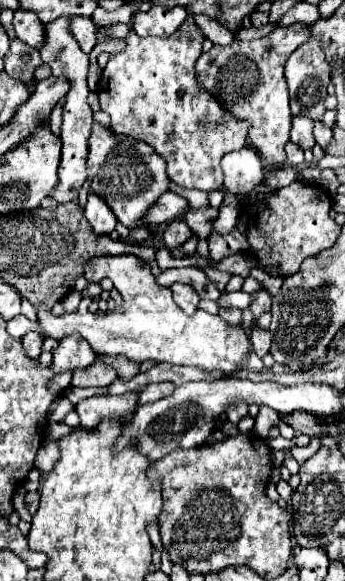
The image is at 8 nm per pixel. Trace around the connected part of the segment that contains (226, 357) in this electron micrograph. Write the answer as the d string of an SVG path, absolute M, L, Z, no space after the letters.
M135 256L91 258L84 268L84 277L95 283L100 282L103 278L110 278L113 286L122 295L123 305L120 305L113 312L111 310L107 310L107 312L89 312L87 304L82 299L76 312L63 312L61 316L55 316L51 312L51 308L47 308L41 302L41 304L37 304L37 324L43 328L45 336L61 340L63 336L69 336L69 334L77 332L91 344L91 348L97 354L123 354L131 362L137 362L137 364L143 364L143 362L155 362L155 364L169 362L169 364L177 364L177 366L197 366L197 368L207 370L207 372L221 370L223 374L235 374L235 372L239 372L239 370L243 370L247 366L251 344L249 344L249 338L247 338L245 330L241 326L231 326L223 318L213 316L213 314L209 314L205 310L197 310L193 316L187 316L173 302L171 288L157 286L153 282L151 268L145 262L141 262L139 258L135 258Z

